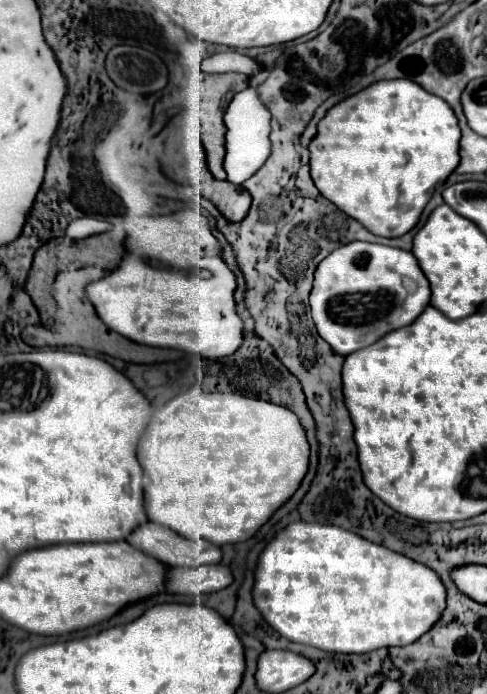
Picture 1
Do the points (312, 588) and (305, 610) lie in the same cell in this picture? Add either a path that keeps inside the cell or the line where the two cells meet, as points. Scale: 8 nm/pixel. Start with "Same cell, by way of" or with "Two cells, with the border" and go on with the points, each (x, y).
Same cell, by way of (310, 599)

